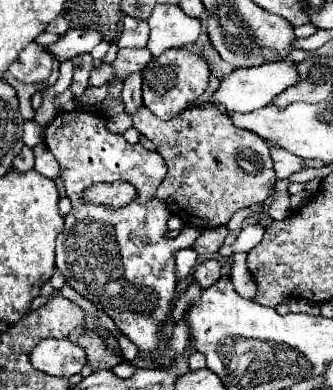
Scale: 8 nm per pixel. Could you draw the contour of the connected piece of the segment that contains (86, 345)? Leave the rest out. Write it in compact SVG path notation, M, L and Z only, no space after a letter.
M80 326L74 332L70 332L68 340L72 344L78 344L78 346L84 348L86 362L88 362L88 366L94 372L98 372L98 370L112 370L118 362L122 362L122 358L116 352L108 350L104 346L102 338L96 332L90 332L86 326Z

